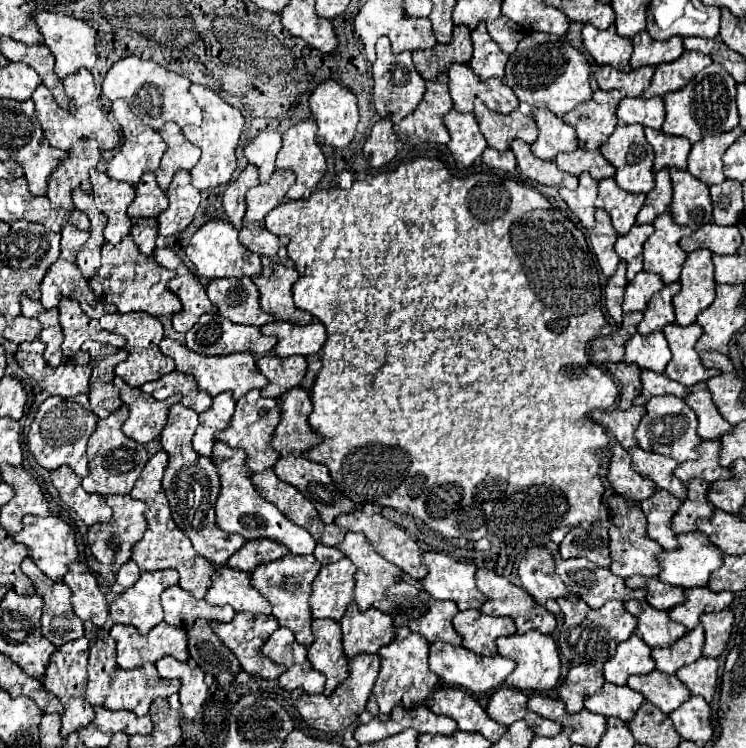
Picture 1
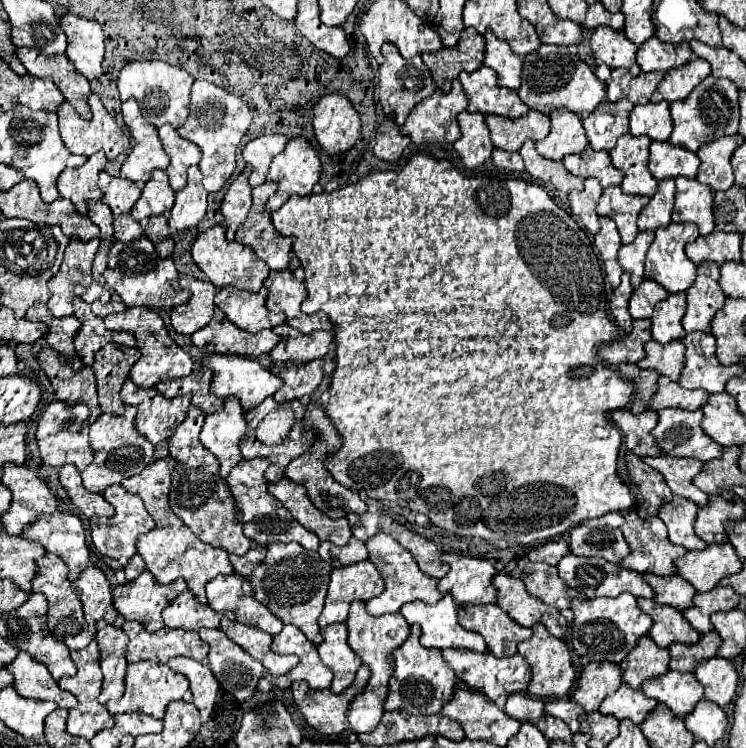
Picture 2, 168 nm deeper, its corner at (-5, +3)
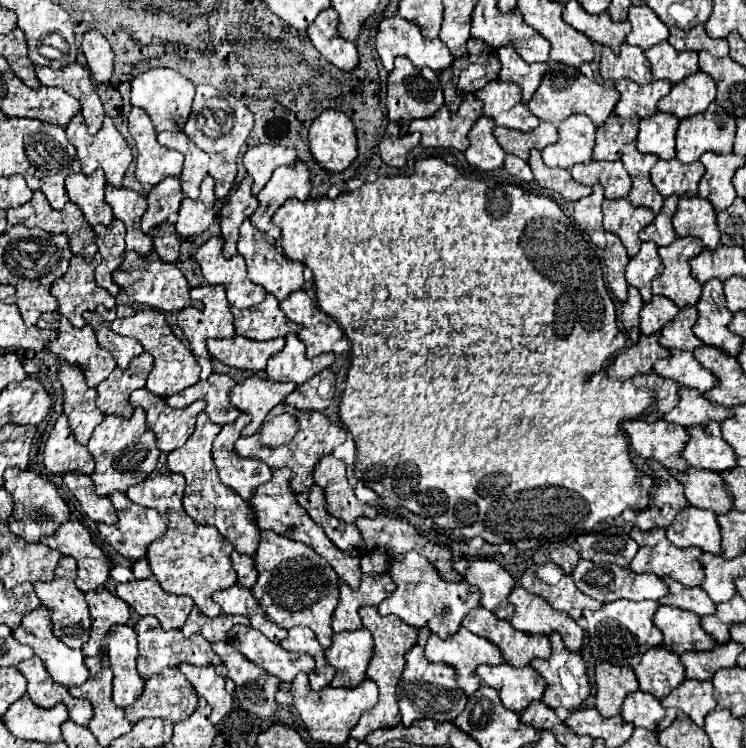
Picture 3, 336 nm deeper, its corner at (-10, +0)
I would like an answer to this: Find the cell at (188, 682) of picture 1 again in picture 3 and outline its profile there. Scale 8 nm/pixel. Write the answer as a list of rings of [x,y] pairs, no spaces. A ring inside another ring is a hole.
[[[180,664],[180,670],[188,678],[188,682],[194,686],[198,696],[212,706],[210,720],[218,724],[232,708],[232,696],[224,688],[224,678],[218,676],[212,666],[198,668],[192,664]]]

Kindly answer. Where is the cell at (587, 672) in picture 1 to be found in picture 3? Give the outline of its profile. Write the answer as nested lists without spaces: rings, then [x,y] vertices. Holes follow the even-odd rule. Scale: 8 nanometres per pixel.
[[[600,662],[596,666],[596,708],[602,716],[616,716],[628,694],[638,690],[632,668]]]

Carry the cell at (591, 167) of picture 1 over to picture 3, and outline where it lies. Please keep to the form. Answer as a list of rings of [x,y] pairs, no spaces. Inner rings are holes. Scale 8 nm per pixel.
[[[588,162],[576,164],[572,170],[572,178],[584,186],[592,186],[600,182],[604,186],[604,194],[608,200],[626,198],[630,192],[630,176],[624,170],[622,162]]]

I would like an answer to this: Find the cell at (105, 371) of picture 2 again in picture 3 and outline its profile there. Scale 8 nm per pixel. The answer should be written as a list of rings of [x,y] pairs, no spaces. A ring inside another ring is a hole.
[[[144,352],[136,356],[136,360],[132,360],[132,364],[126,370],[116,368],[112,376],[108,376],[102,384],[98,384],[96,406],[104,414],[116,414],[122,418],[130,418],[134,412],[134,406],[130,404],[128,398],[136,388],[144,388],[152,366],[154,366],[152,356]]]

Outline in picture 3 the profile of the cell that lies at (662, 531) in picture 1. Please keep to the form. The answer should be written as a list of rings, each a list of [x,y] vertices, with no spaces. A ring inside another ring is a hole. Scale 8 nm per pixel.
[[[694,506],[684,508],[672,526],[666,528],[666,536],[678,548],[696,546],[710,554],[722,554],[720,524],[714,512],[700,510]]]

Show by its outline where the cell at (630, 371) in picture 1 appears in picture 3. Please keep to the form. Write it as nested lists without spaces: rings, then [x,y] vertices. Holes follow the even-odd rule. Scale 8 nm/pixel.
[[[644,374],[644,376],[636,376],[634,382],[638,386],[650,388],[656,394],[656,410],[646,416],[646,422],[656,422],[656,420],[664,418],[664,414],[670,412],[680,400],[680,396],[678,396],[680,386],[674,380],[662,378],[658,374]]]

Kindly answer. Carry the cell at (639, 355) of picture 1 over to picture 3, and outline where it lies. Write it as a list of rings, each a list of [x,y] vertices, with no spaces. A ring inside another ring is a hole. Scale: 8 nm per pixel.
[[[672,350],[670,358],[658,360],[654,364],[654,372],[664,378],[672,378],[680,382],[682,386],[696,388],[700,392],[708,392],[718,384],[716,376],[710,370],[706,370],[694,358],[692,352],[684,352],[684,350]]]

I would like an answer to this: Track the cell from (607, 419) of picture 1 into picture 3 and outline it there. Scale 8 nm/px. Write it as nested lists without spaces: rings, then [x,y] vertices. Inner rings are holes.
[[[628,420],[624,422],[624,432],[630,438],[632,448],[644,456],[658,460],[670,470],[686,470],[688,464],[682,458],[684,444],[688,442],[686,428],[678,424],[670,424],[666,420],[658,420],[648,424],[644,420]]]

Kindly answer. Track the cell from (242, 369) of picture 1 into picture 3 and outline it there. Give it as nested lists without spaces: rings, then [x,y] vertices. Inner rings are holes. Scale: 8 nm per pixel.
[[[246,378],[244,382],[240,382],[236,388],[232,388],[230,392],[230,400],[236,408],[240,408],[242,412],[250,414],[252,422],[248,424],[248,428],[244,428],[242,436],[252,436],[260,430],[266,414],[284,402],[284,398],[296,388],[296,384],[292,382],[270,382],[270,380],[262,380],[262,378]]]

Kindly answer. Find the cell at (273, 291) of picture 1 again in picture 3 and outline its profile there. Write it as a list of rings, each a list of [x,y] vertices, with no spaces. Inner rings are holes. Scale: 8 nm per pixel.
[[[304,290],[294,292],[288,300],[284,300],[284,304],[280,304],[280,308],[292,322],[302,324],[298,338],[304,342],[308,358],[332,352],[334,342],[342,338],[342,328],[326,316]]]

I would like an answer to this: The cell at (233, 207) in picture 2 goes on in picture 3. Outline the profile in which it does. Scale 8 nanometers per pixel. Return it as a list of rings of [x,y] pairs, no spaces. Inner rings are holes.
[[[246,176],[242,180],[242,184],[228,196],[226,204],[220,210],[220,230],[222,230],[222,238],[224,238],[222,254],[226,258],[232,258],[236,254],[238,228],[256,210],[258,200],[252,196],[250,188],[252,188],[252,178]]]

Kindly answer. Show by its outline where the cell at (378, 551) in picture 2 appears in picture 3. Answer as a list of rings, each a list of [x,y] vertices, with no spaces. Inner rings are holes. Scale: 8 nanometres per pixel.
[[[418,552],[390,556],[390,576],[396,584],[394,594],[384,600],[378,610],[380,614],[394,614],[414,628],[428,628],[440,638],[450,638],[460,630],[464,616],[480,606],[480,590],[468,582],[442,580],[436,568]]]

